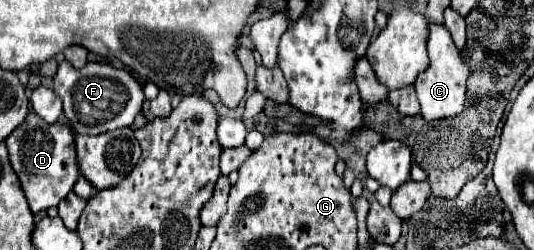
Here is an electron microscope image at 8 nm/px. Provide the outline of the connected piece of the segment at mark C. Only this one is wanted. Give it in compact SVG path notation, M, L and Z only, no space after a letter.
M429 24L427 34L427 52L429 52L429 68L423 70L415 78L415 92L421 104L421 114L427 122L435 122L441 118L459 116L463 112L465 102L465 82L469 78L469 68L461 60L461 54L449 34L449 30L441 24Z

